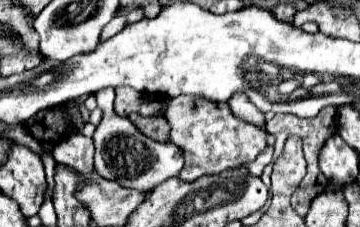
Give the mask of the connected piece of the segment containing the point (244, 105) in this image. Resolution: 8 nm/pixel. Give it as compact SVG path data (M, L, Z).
M244 93L232 95L232 99L228 101L228 105L230 105L232 113L234 113L238 119L250 121L250 123L254 123L254 125L264 125L264 123L266 123L266 121L264 121L264 113L258 111Z

